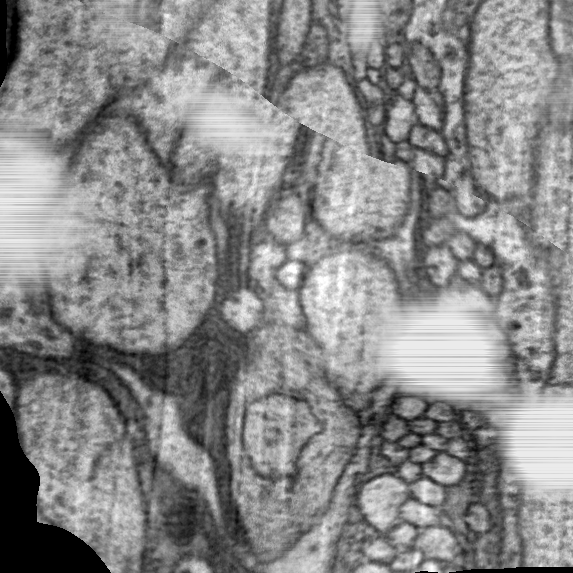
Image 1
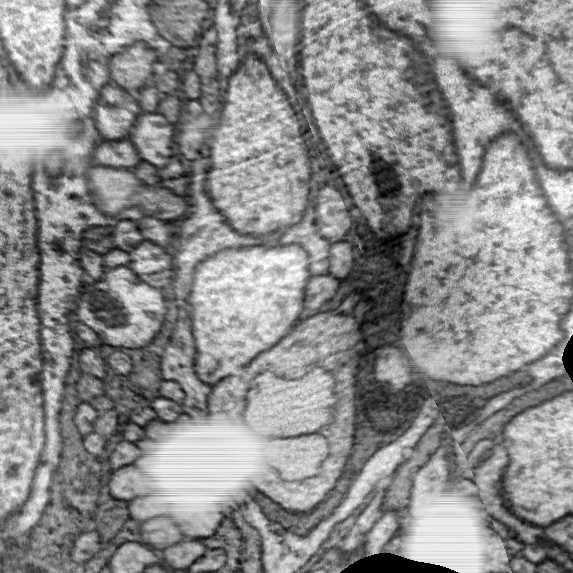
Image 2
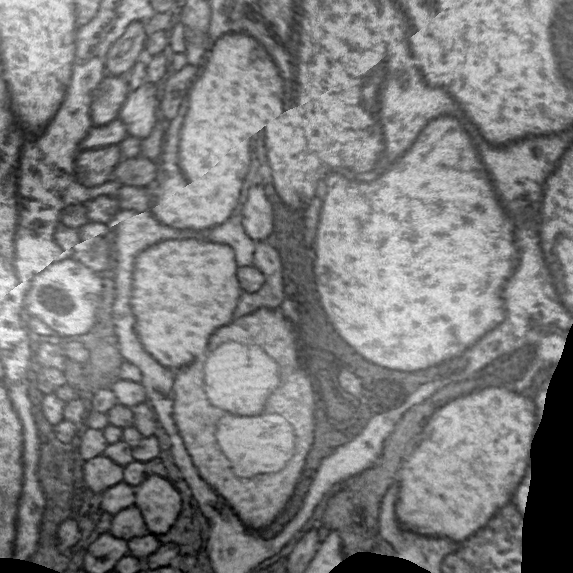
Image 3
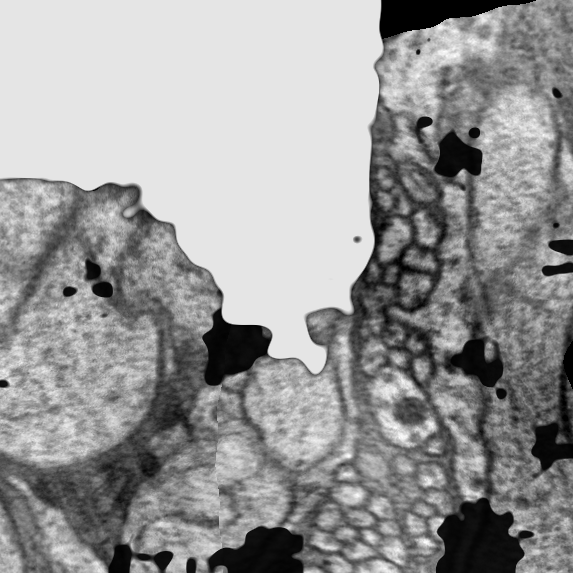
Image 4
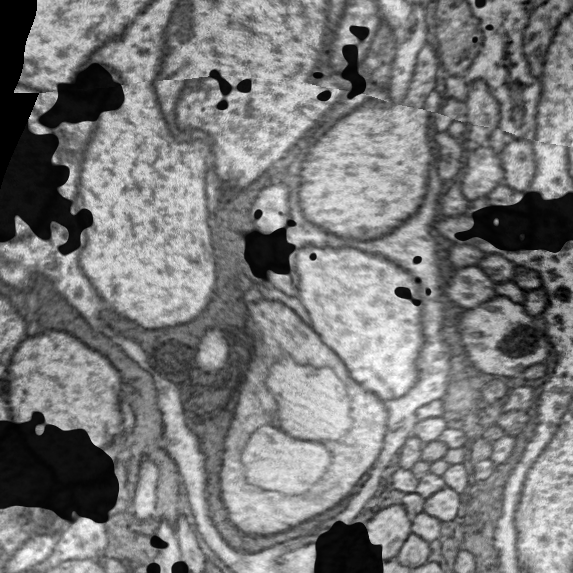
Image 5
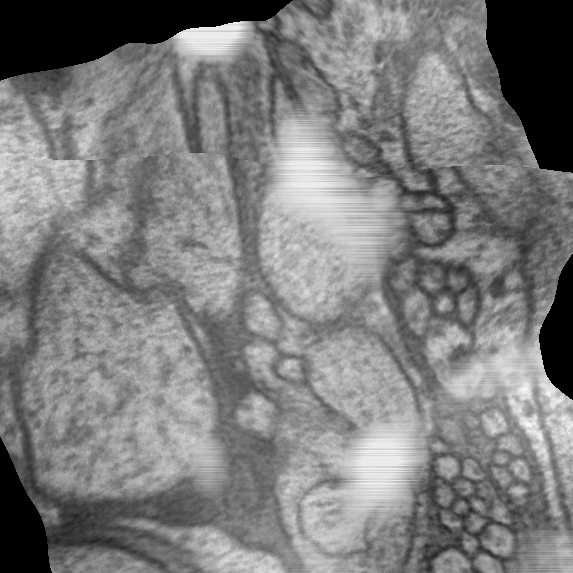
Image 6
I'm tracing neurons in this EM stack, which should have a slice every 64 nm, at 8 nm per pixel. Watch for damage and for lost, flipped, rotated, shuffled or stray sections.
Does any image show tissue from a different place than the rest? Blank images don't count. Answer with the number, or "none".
none

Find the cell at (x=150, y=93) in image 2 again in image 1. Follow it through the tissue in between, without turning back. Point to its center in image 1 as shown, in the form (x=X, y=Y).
(x=408, y=91)

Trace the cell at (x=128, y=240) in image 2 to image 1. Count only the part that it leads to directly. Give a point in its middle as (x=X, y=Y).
(x=462, y=248)

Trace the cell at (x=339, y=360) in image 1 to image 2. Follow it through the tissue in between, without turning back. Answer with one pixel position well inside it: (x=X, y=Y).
(x=244, y=304)

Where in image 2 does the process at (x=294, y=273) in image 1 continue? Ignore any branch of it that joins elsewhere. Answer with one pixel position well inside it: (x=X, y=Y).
(x=318, y=291)

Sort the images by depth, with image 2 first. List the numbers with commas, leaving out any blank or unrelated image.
2, 5, 3, 4, 6, 1

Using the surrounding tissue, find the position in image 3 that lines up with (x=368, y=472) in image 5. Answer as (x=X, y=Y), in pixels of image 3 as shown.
(x=185, y=440)

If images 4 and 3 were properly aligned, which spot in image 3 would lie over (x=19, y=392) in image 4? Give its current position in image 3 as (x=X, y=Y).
(x=452, y=283)

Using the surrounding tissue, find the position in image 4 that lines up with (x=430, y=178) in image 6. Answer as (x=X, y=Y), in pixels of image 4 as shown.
(x=441, y=234)

